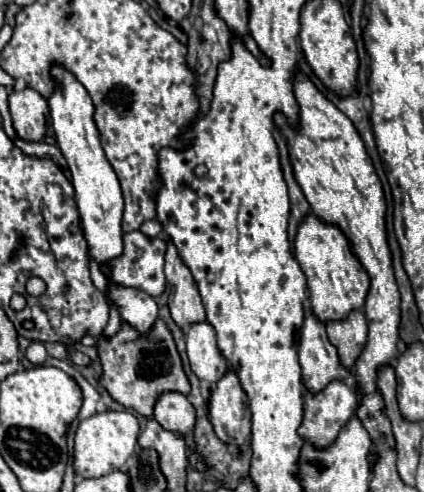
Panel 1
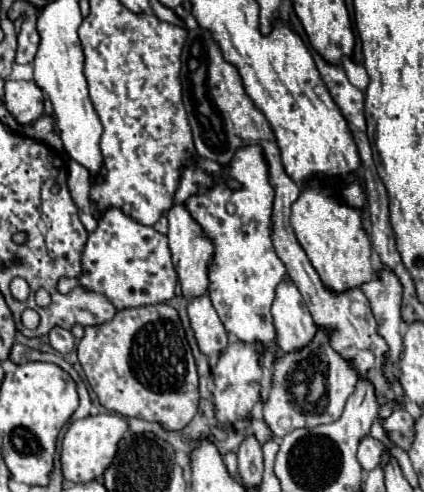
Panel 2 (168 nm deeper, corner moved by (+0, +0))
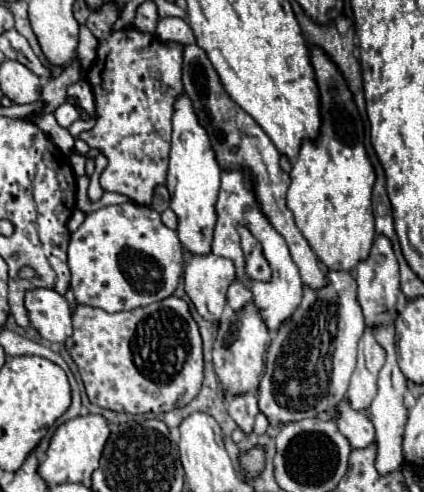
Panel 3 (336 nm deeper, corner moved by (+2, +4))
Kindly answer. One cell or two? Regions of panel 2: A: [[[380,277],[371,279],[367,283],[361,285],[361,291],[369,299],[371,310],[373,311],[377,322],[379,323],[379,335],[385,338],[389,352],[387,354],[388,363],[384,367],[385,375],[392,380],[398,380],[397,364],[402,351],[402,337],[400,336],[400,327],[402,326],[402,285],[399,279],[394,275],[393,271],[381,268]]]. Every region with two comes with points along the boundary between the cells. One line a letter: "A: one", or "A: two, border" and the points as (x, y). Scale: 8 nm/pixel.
A: one

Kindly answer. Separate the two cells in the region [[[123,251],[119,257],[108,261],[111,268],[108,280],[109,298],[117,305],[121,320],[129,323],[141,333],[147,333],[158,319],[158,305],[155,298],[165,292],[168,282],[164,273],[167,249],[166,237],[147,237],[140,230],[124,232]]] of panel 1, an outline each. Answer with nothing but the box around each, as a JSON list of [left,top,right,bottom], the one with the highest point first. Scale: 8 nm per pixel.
[[108,230,168,297],[109,283,158,333]]

